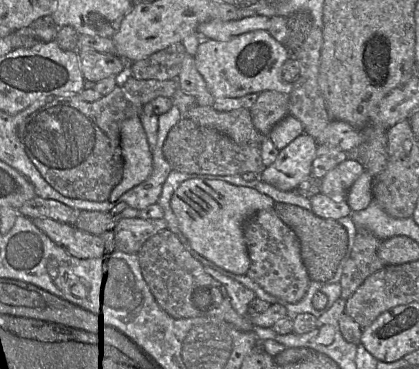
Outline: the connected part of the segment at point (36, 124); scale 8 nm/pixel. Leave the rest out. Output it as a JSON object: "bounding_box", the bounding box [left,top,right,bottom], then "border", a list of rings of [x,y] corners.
{"bounding_box":[17,84,143,202],"border":[[[121,84],[100,99],[86,102],[78,94],[60,95],[28,115],[17,129],[18,138],[42,178],[61,195],[94,202],[109,199],[113,188],[124,173],[124,158],[120,146],[120,127],[124,120],[140,117],[143,106],[128,97]]]}

